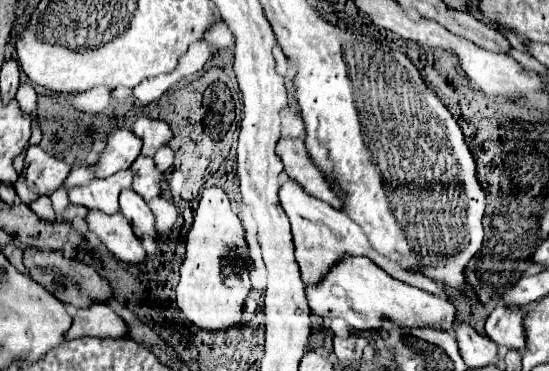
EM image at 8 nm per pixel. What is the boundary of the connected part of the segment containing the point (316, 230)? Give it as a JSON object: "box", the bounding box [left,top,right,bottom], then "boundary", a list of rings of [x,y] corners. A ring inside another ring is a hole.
{"box":[279,180,439,294],"boundary":[[[285,180],[281,184],[279,200],[281,200],[281,206],[283,206],[289,222],[291,222],[291,232],[293,232],[293,242],[295,242],[295,258],[297,258],[297,264],[301,268],[301,278],[303,278],[305,284],[317,282],[323,276],[323,272],[327,272],[327,268],[337,258],[343,258],[343,256],[369,256],[375,264],[379,264],[393,278],[399,278],[401,282],[413,284],[413,286],[423,288],[423,290],[433,292],[433,294],[439,292],[437,282],[427,280],[425,276],[415,276],[413,272],[407,272],[407,270],[399,268],[399,264],[395,264],[391,260],[387,262],[383,256],[379,256],[371,248],[371,244],[369,244],[365,232],[359,228],[359,224],[355,224],[351,218],[347,218],[341,210],[333,208],[331,204],[307,194],[305,188],[301,188],[295,180]]]}

